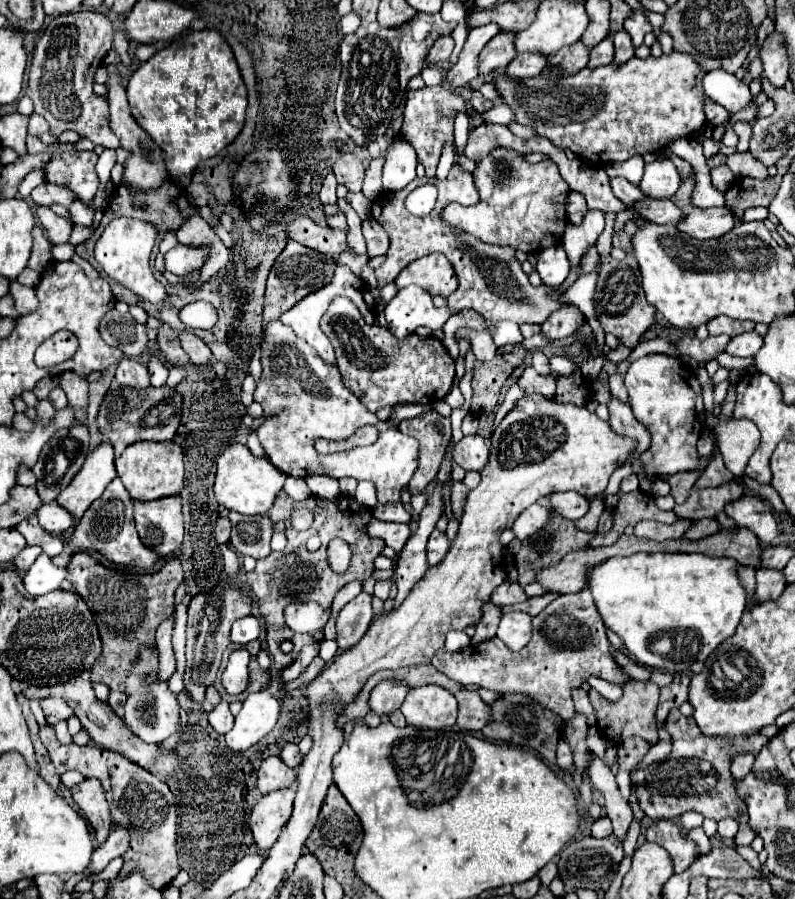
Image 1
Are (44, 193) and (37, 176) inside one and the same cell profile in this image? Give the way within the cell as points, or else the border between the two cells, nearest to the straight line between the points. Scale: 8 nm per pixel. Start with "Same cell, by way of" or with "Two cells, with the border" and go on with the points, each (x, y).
Two cells, with the border (30, 200), (33, 188), (36, 188), (37, 186), (39, 186), (39, 184), (43, 184), (43, 182), (46, 181)

